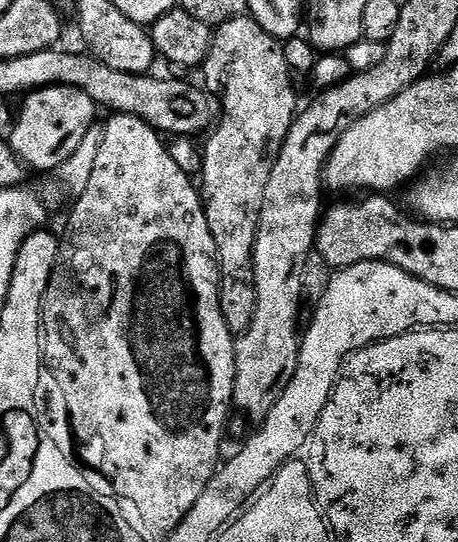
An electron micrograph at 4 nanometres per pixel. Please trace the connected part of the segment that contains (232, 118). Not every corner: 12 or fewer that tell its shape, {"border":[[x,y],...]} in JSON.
{"border":[[214,26],[201,196],[221,315],[253,321],[261,199],[297,112],[284,42]]}

